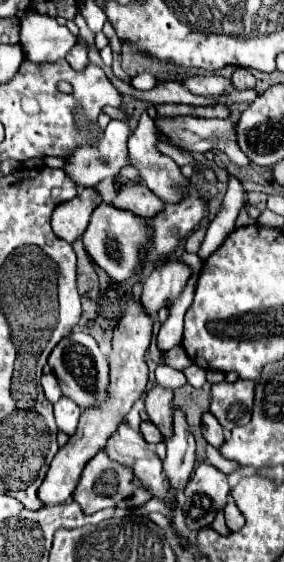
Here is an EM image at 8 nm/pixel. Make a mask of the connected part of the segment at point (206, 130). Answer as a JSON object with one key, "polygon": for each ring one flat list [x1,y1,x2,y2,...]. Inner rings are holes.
{"polygon":[[178,116,178,118,156,118,156,126,164,132,164,136,190,152,206,152,220,150,234,164,248,166,250,160,240,152,238,142,234,140,234,128,238,124,238,116,228,116,224,120,208,120,194,116]]}

